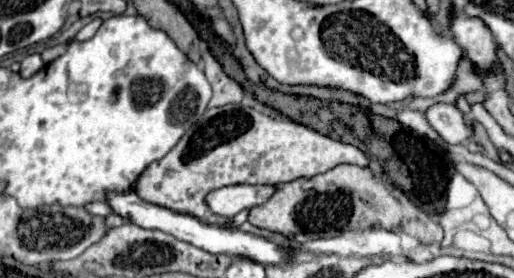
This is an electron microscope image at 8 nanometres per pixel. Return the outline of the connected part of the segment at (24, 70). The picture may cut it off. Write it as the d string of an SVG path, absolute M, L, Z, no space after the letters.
M28 55L28 57L24 57L22 61L20 61L20 70L19 73L24 77L24 79L28 79L28 77L32 77L36 71L40 71L44 67L44 63L42 63L42 59L40 59L40 55Z

